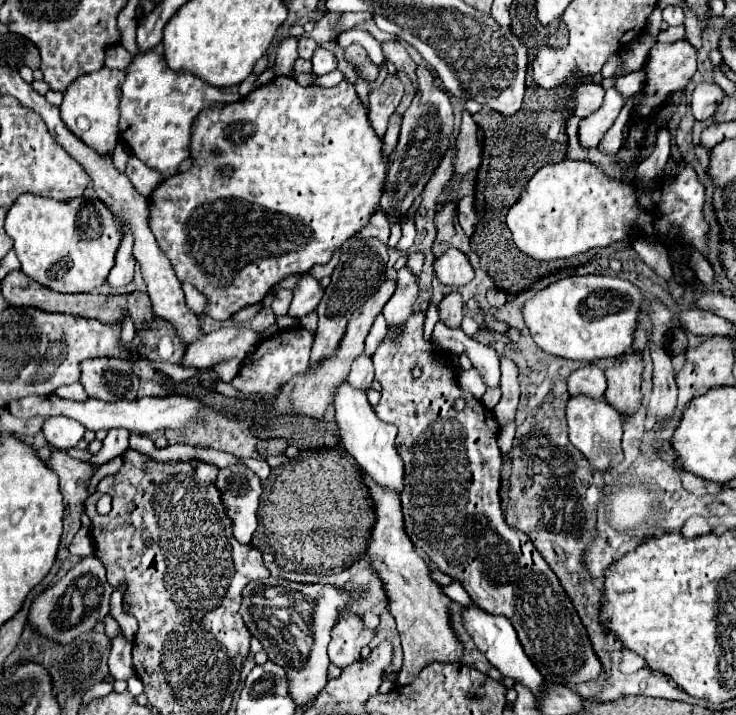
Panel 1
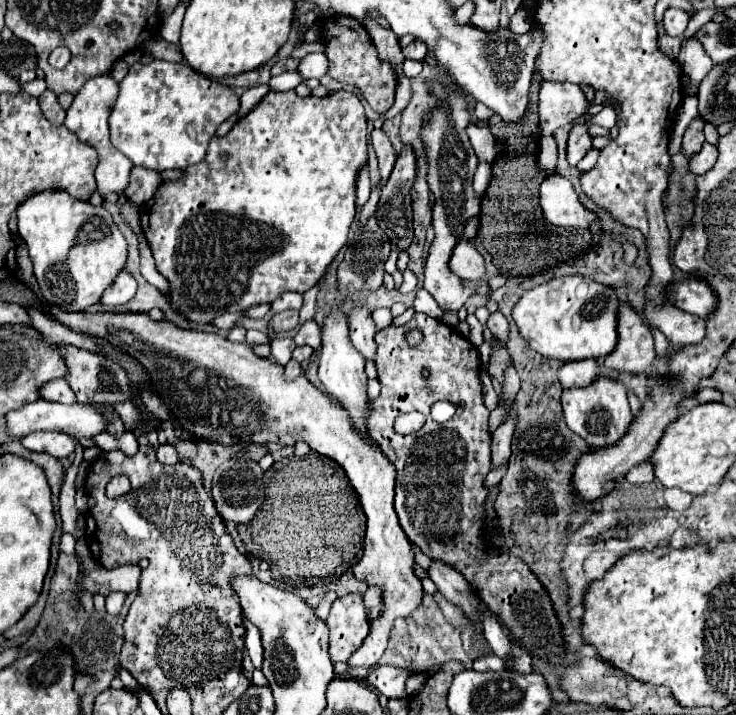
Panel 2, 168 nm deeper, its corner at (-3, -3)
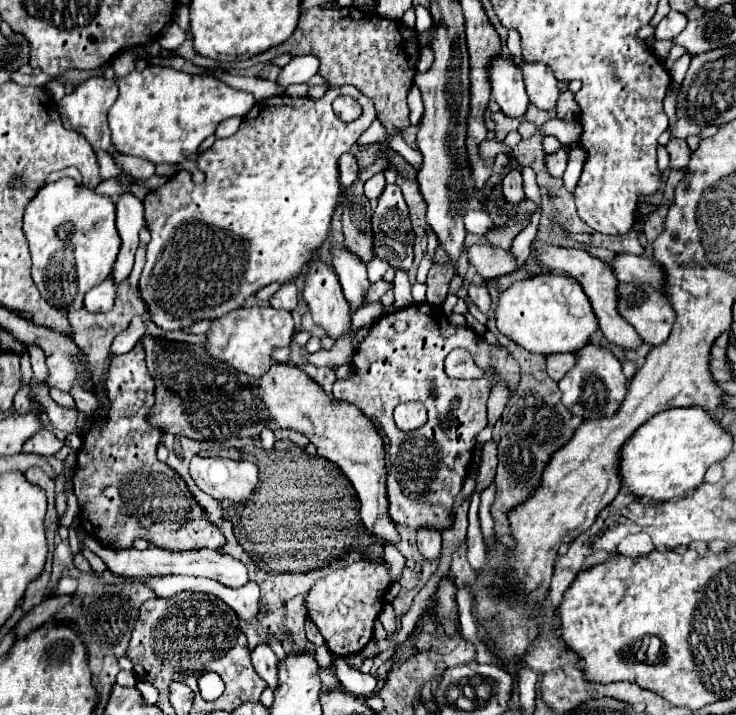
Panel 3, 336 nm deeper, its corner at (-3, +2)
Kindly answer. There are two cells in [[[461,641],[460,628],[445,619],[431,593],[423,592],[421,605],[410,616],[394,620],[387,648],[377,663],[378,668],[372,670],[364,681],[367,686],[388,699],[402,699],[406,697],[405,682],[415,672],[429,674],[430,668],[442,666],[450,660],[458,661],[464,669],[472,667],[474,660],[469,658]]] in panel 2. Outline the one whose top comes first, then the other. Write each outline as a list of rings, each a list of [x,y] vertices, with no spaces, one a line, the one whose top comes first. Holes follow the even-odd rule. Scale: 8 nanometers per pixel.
[[[423,592],[421,605],[410,614],[396,618],[391,627],[387,648],[382,654],[377,666],[396,666],[408,671],[429,674],[433,666],[442,666],[447,661],[455,660],[463,665],[464,669],[472,667],[474,660],[469,658],[461,645],[460,628],[448,622],[441,612],[431,593]]]
[[[378,666],[364,679],[367,686],[384,694],[388,699],[402,699],[406,697],[405,682],[415,672],[397,668],[396,666]]]

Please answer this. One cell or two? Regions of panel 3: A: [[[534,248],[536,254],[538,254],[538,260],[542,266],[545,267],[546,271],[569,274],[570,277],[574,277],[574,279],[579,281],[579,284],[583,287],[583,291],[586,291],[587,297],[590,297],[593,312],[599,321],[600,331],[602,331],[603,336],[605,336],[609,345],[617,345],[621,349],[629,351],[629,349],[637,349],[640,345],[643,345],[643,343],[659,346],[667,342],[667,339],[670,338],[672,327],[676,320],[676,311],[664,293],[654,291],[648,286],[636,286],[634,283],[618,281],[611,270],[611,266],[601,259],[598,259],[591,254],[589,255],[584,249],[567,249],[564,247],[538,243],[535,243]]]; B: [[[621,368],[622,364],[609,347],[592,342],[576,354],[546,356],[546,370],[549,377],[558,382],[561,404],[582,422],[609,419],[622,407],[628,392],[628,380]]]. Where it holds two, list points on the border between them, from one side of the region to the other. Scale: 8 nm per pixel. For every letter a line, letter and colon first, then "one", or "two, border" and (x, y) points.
A: two, border (620, 282), (617, 288), (618, 312), (645, 342)
B: two, border (576, 354), (575, 365), (557, 381)

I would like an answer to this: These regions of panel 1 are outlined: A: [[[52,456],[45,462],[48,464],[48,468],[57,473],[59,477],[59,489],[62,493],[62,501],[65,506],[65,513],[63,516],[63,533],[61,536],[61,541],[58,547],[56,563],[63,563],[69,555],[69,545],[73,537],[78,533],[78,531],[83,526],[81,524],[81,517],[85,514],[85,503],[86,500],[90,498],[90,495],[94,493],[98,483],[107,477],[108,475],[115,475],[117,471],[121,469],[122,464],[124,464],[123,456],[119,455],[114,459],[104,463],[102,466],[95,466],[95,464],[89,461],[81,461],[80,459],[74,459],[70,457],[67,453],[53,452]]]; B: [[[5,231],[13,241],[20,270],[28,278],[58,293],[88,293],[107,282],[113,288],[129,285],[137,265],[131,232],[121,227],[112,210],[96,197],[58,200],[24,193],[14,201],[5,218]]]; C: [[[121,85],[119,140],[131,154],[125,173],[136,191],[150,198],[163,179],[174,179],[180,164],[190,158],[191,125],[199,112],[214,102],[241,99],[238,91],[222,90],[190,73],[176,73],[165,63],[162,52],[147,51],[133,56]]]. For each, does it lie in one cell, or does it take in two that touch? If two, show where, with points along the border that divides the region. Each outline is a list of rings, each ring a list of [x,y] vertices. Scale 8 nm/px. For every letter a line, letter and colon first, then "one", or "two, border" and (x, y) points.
A: two, border (98, 466), (87, 487), (90, 494)
B: two, border (120, 225), (120, 242), (114, 254), (114, 262), (106, 276), (107, 281)
C: two, border (131, 155), (133, 154), (153, 168), (163, 178)

